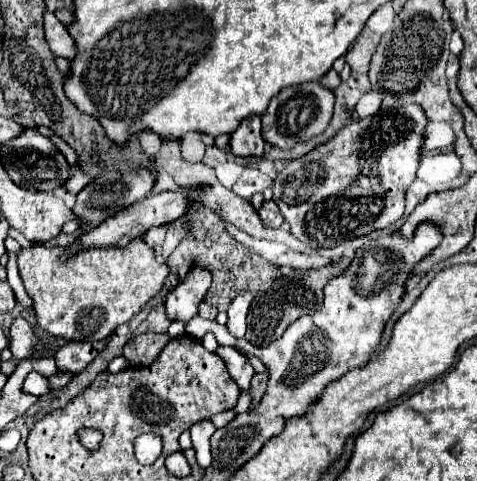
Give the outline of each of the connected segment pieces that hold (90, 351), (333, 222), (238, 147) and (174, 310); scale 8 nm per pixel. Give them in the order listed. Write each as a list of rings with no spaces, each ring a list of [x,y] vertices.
[[[67,342],[63,348],[55,352],[55,364],[59,372],[79,374],[95,356],[105,348],[105,342]]]
[[[417,104],[379,110],[371,118],[353,120],[327,144],[321,144],[307,156],[289,162],[273,182],[273,200],[289,224],[289,232],[313,250],[333,248],[377,228],[395,224],[405,212],[405,188],[415,180],[425,124],[427,118]]]
[[[249,116],[241,126],[231,134],[229,140],[231,154],[235,156],[263,156],[265,142],[261,138],[261,118]]]
[[[193,270],[185,276],[181,284],[177,284],[165,300],[165,314],[167,318],[189,322],[193,316],[197,316],[197,308],[203,302],[207,290],[211,286],[211,274],[207,270]]]

